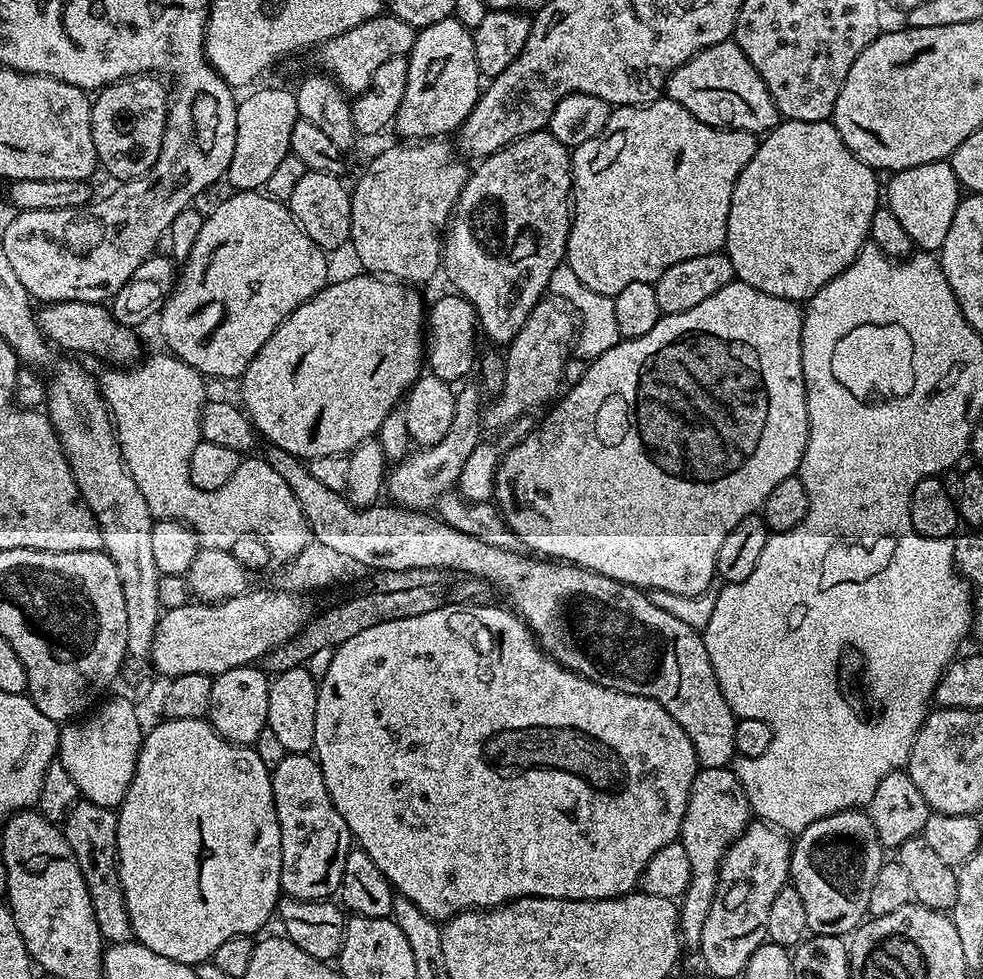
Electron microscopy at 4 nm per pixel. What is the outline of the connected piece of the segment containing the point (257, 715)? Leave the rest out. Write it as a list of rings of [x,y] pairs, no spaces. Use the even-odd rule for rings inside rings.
[[[260,666],[226,670],[213,679],[206,719],[222,739],[231,744],[255,745],[258,734],[268,727],[269,683],[269,673]]]

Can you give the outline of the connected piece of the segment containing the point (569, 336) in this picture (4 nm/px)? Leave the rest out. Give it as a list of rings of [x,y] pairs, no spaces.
[[[544,298],[534,306],[522,330],[518,330],[511,344],[507,345],[504,360],[504,384],[493,399],[497,400],[489,408],[487,405],[487,427],[488,424],[492,428],[512,424],[523,412],[528,412],[531,408],[542,407],[543,409],[557,399],[561,391],[560,379],[563,378],[564,367],[568,364],[568,355],[571,357],[574,352],[577,331],[577,321],[563,303],[552,298]]]

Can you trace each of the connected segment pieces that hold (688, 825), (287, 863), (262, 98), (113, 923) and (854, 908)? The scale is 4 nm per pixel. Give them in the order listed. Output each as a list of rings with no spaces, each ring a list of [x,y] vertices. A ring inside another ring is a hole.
[[[731,767],[700,768],[697,771],[678,837],[678,842],[686,850],[686,858],[690,858],[690,870],[692,871],[690,882],[678,904],[680,938],[687,947],[689,944],[692,950],[699,949],[700,946],[704,913],[712,905],[712,898],[716,894],[720,863],[724,861],[728,847],[748,829],[753,816],[752,807],[748,805],[746,798],[746,790],[738,782]]]
[[[289,752],[284,755],[282,762],[278,762],[276,768],[271,769],[271,773],[274,806],[282,838],[280,891],[285,897],[293,900],[329,899],[333,894],[339,893],[342,870],[346,866],[346,854],[354,846],[352,831],[346,826],[342,814],[338,814],[330,798],[330,790],[326,790],[326,778],[322,778],[320,763],[316,761],[315,755],[306,752]]]
[[[260,88],[257,92],[251,92],[236,106],[234,158],[230,158],[226,173],[227,183],[232,183],[233,189],[242,192],[260,190],[267,185],[270,174],[274,174],[274,169],[278,167],[278,162],[282,162],[282,158],[286,158],[292,151],[290,134],[294,134],[294,126],[300,119],[295,91]]]
[[[80,798],[69,809],[62,821],[62,831],[74,858],[82,870],[86,890],[90,894],[90,906],[94,910],[94,922],[98,922],[100,937],[108,944],[127,944],[133,939],[130,914],[126,910],[126,898],[120,881],[118,862],[117,813],[106,806]]]
[[[847,808],[844,812],[835,812],[820,818],[818,822],[810,822],[806,830],[799,832],[792,846],[790,884],[798,890],[798,895],[806,905],[809,933],[844,938],[855,932],[868,916],[870,889],[885,859],[886,849],[878,838],[878,830],[874,830],[874,822],[864,810]]]

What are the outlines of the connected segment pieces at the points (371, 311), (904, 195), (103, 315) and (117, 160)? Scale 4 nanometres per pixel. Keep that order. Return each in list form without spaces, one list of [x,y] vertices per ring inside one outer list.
[[[359,274],[360,276],[348,276],[345,280],[329,282],[318,294],[314,294],[302,306],[298,306],[270,334],[266,346],[258,350],[258,354],[250,362],[250,366],[244,372],[239,381],[240,392],[244,395],[242,407],[252,422],[253,429],[261,437],[269,441],[271,447],[281,448],[290,454],[303,458],[305,461],[320,460],[323,456],[340,456],[352,451],[364,440],[371,440],[377,435],[382,422],[392,410],[398,407],[403,401],[407,391],[412,387],[413,382],[422,374],[422,365],[426,360],[426,304],[420,301],[420,296],[415,287],[403,282],[397,282],[391,278],[381,278],[375,274]]]
[[[948,160],[926,162],[895,173],[889,180],[892,181],[886,184],[886,207],[898,217],[898,222],[902,222],[919,251],[939,253],[946,242],[950,222],[954,222],[954,210],[958,210],[962,199],[962,189],[951,163]]]
[[[71,300],[57,304],[45,303],[39,309],[38,319],[44,332],[44,339],[65,348],[65,353],[85,352],[88,356],[97,356],[100,360],[109,360],[112,366],[132,366],[141,359],[140,340],[131,328],[122,326],[113,318],[111,311],[104,304],[87,304]]]
[[[152,74],[128,76],[115,84],[107,84],[95,93],[92,100],[94,150],[99,167],[105,168],[116,182],[138,178],[146,174],[154,162],[158,162],[169,99],[170,92],[165,81]]]

